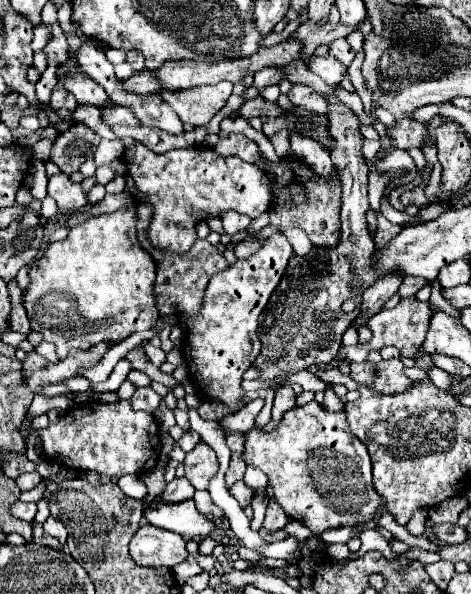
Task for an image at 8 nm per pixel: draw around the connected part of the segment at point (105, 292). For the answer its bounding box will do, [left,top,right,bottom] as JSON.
[23,208,159,358]

